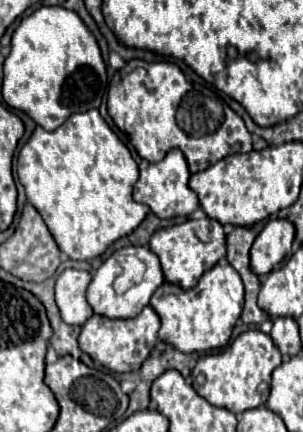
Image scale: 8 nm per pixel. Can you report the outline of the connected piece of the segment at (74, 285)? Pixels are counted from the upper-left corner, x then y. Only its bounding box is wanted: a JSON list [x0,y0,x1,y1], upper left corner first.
[56,268,94,326]

